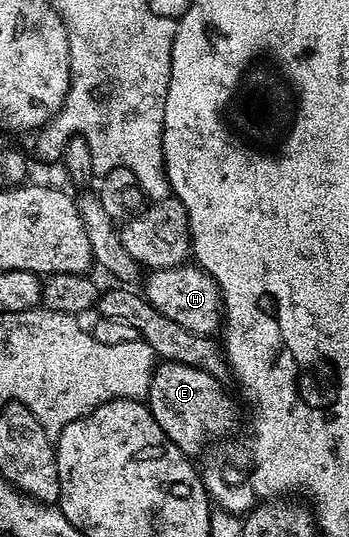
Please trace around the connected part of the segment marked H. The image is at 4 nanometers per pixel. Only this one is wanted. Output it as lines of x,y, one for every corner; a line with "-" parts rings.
195,264
168,267
165,270
152,270
142,286
142,293
148,302
162,316
170,316
182,328
209,336
215,335
222,326
222,299
216,281

